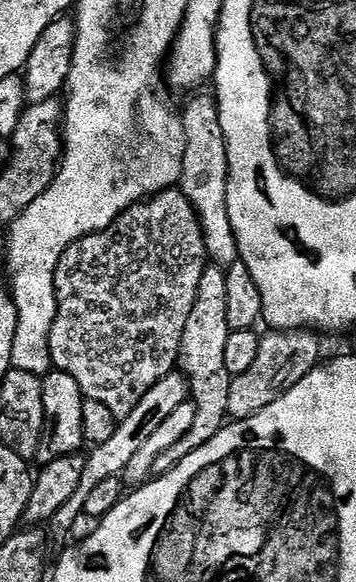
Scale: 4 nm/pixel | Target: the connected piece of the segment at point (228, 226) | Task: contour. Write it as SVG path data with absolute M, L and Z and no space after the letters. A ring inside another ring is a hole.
M204 94L191 97L185 112L182 112L184 133L186 134L186 150L183 154L180 190L194 206L196 213L199 214L209 261L215 267L226 270L239 261L236 235L233 232L233 224L230 222L229 208L226 202L229 152L226 150L220 110L215 97L210 94L208 96L200 95Z

